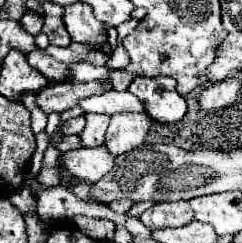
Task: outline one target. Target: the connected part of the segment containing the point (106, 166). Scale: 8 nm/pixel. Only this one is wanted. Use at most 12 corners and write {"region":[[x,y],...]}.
{"region":[[101,144],[59,158],[79,180],[99,182],[115,166]]}

